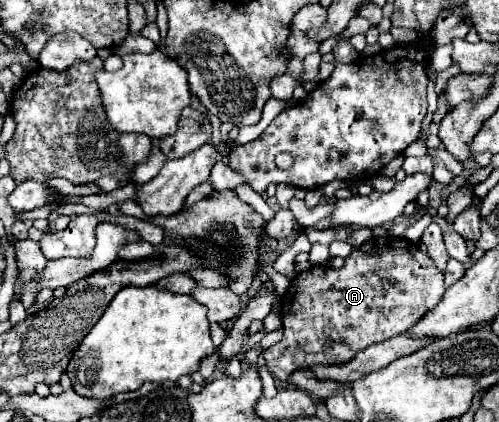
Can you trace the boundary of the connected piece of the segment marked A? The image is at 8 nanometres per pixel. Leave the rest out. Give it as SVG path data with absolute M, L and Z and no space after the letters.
M373 236L345 258L343 268L335 270L329 266L311 266L309 270L293 278L289 290L281 298L285 336L275 346L263 350L265 364L269 372L281 382L287 382L291 374L301 368L311 368L317 364L345 364L353 360L355 354L363 348L411 330L425 312L439 304L443 292L443 274L435 268L429 254L421 252L419 246L407 242L405 238Z

